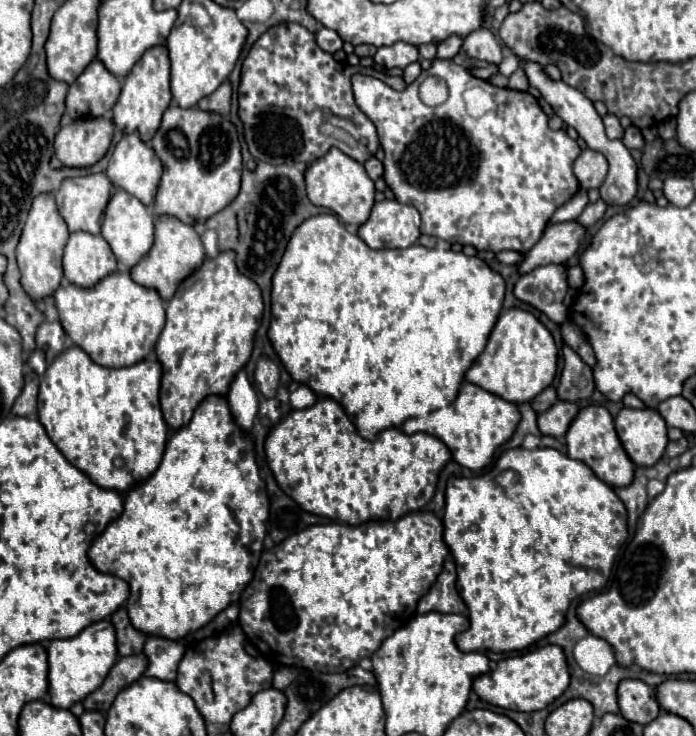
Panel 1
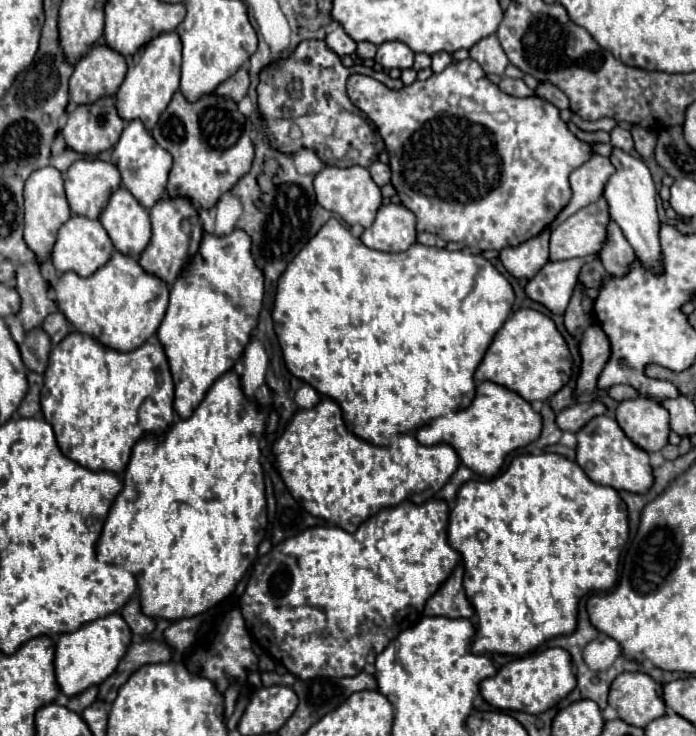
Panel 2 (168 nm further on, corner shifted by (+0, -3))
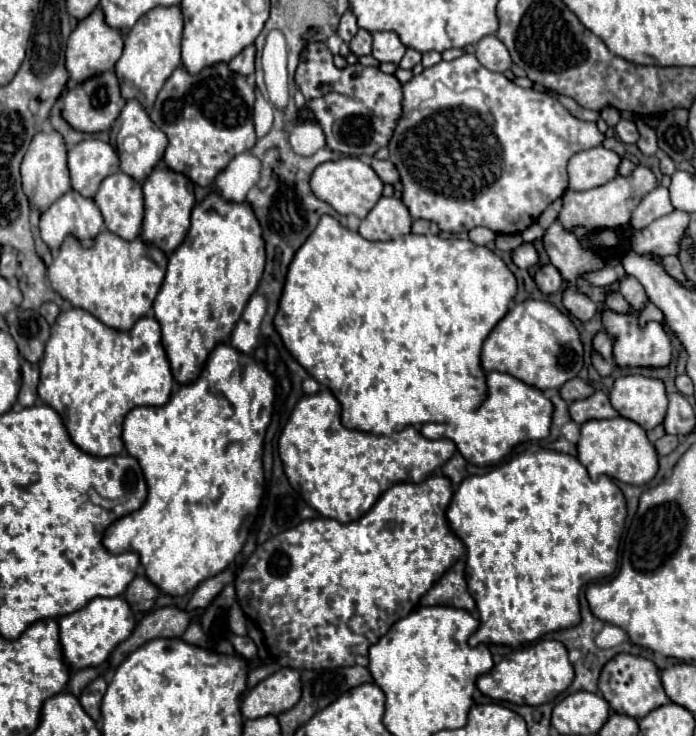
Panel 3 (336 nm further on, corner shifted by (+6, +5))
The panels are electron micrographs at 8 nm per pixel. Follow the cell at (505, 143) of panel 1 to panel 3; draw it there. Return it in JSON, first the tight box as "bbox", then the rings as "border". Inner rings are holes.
{"bbox":[389,54,605,234],"border":[[[463,54],[451,62],[441,60],[403,84],[403,112],[389,140],[389,160],[399,170],[403,184],[401,200],[415,220],[431,220],[439,230],[447,232],[469,232],[475,226],[485,226],[495,234],[521,234],[537,222],[551,202],[565,194],[569,158],[577,152],[601,146],[603,140],[605,136],[597,130],[595,122],[577,120],[549,94],[521,88],[503,74],[483,68],[473,54]],[[435,82],[443,82],[455,92],[463,92],[467,88],[473,92],[477,88],[485,96],[479,93],[460,96],[461,110],[421,108],[421,100],[427,100],[425,84]]]}

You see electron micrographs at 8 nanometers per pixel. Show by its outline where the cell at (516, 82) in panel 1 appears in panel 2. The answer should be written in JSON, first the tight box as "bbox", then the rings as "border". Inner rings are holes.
{"bbox":[535,84,569,110],"border":[[[539,84],[539,88],[535,90],[535,94],[537,96],[541,96],[541,98],[545,98],[547,102],[551,102],[551,104],[555,104],[559,110],[569,110],[569,100],[567,100],[567,96],[559,90],[559,88],[555,88],[553,84]]]}

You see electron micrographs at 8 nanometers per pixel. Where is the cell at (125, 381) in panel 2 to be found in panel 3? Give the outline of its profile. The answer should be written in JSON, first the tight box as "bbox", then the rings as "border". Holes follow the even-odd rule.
{"bbox":[39,308,173,458],"border":[[[71,308],[69,312],[61,312],[55,320],[55,324],[51,326],[51,338],[49,342],[45,344],[45,354],[43,354],[43,360],[41,360],[41,382],[39,382],[39,398],[43,404],[51,406],[61,418],[63,418],[63,424],[73,440],[75,446],[79,446],[83,452],[91,454],[91,456],[99,456],[99,458],[105,458],[105,456],[119,456],[123,452],[123,440],[121,440],[121,420],[125,418],[125,414],[133,408],[133,406],[163,406],[169,402],[171,398],[171,390],[173,390],[173,376],[171,376],[171,368],[169,368],[169,360],[165,356],[165,350],[163,350],[163,344],[161,344],[161,330],[159,330],[159,324],[155,318],[141,318],[129,332],[117,332],[113,328],[107,328],[103,322],[99,322],[95,316],[91,316],[89,312],[85,310],[79,310],[79,308]]]}

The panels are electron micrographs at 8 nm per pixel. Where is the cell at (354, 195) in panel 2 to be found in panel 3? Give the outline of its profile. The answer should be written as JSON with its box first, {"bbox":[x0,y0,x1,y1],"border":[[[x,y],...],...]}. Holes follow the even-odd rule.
{"bbox":[311,156,383,218],"border":[[[343,156],[339,160],[331,160],[315,168],[315,172],[311,174],[311,190],[319,200],[331,204],[339,214],[355,214],[359,218],[365,218],[375,206],[375,202],[381,198],[383,182],[369,164],[361,162],[359,158]]]}

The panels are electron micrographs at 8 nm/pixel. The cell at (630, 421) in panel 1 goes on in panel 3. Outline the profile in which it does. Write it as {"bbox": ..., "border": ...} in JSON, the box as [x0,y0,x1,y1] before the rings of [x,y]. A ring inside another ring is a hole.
{"bbox":[611,374,667,430],"border":[[[639,374],[617,378],[611,388],[611,404],[623,416],[643,430],[659,426],[667,412],[667,394],[661,380]]]}

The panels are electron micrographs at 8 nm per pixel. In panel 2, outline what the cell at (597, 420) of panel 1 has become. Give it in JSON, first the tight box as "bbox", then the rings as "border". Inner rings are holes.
{"bbox":[577,416,653,494],"border":[[[597,416],[577,432],[577,464],[593,482],[611,486],[615,490],[645,494],[653,486],[653,468],[649,464],[649,454],[637,448],[625,436],[617,420],[607,416]]]}

